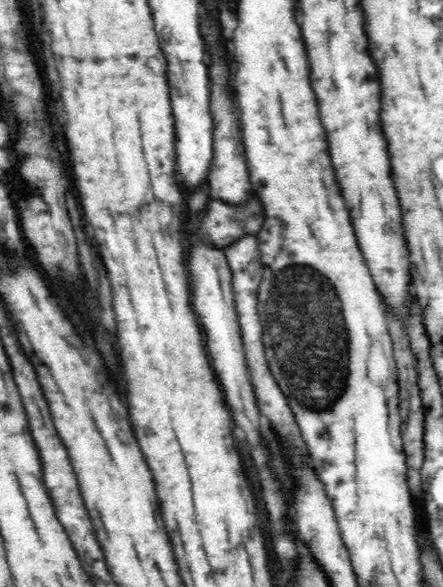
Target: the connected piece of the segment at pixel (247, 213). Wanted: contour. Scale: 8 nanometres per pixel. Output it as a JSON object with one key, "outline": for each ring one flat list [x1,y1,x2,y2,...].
{"outline":[[256,195,239,208,211,200,200,220,200,234,215,246,228,247,247,235,258,236,263,221,262,202]]}

